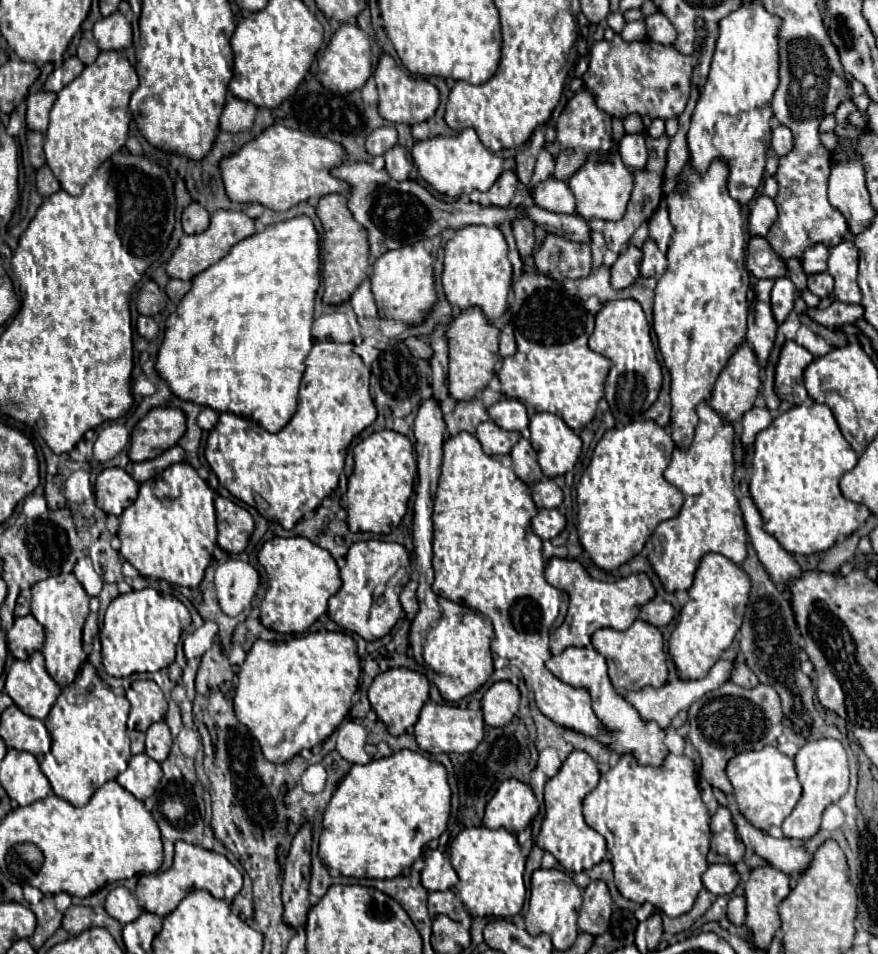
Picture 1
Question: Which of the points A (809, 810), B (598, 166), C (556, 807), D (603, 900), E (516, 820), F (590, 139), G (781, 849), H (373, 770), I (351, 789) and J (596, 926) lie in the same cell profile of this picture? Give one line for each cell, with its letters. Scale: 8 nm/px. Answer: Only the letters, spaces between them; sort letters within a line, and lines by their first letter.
A
B
C
D J
E
F
G
H I

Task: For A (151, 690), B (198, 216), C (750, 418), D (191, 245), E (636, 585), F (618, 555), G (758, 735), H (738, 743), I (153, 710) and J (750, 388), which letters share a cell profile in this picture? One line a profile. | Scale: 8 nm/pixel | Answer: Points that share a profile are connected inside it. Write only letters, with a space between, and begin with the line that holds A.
A I
B
C
D
E
F
G H
J

